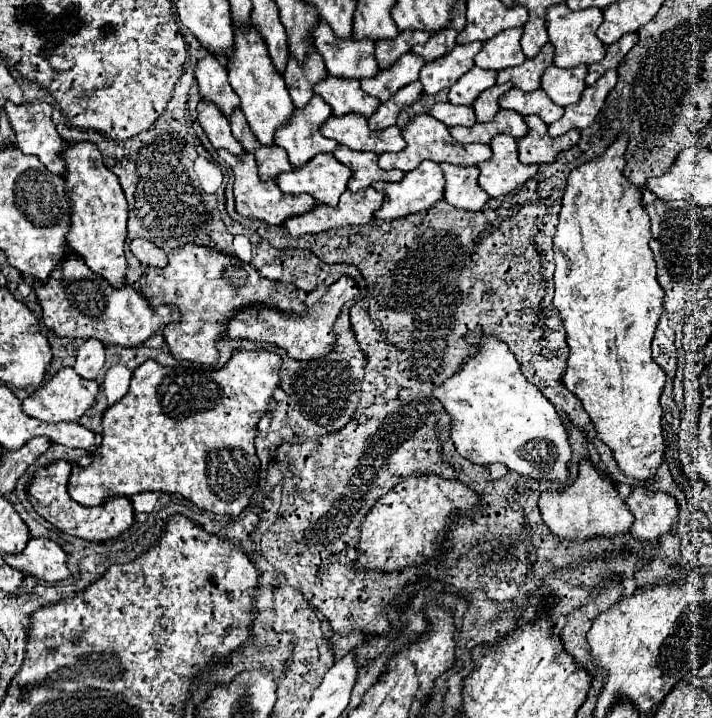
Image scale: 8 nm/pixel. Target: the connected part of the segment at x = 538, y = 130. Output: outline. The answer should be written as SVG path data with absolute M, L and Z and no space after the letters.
M527 116L527 126L531 128L527 136L519 138L519 160L523 164L551 164L557 154L573 148L579 142L579 130L571 130L559 138L547 134L547 124L539 116Z

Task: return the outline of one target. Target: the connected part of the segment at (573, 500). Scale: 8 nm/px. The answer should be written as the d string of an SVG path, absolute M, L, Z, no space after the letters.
M581 460L579 478L569 488L541 494L539 510L551 534L561 542L583 542L597 536L623 536L633 524L633 514L617 494L613 480L603 478L587 460Z

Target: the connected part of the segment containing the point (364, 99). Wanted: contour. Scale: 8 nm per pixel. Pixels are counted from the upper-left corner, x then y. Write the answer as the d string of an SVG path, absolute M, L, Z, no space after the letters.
M325 78L315 86L315 94L319 94L331 108L335 116L345 114L361 114L365 118L371 118L375 110L379 108L379 100L367 96L359 82L351 78Z

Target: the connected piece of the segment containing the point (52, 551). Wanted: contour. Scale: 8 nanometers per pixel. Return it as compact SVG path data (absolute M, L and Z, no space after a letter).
M31 538L21 554L7 554L5 562L25 576L37 576L45 582L71 578L67 552L49 538Z

